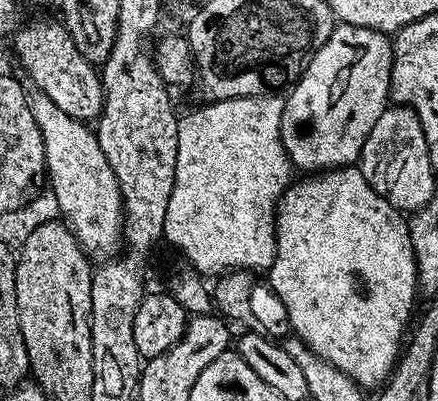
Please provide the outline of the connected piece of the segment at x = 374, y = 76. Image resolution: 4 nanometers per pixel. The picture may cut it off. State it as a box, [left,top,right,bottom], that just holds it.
[281,23,393,174]

